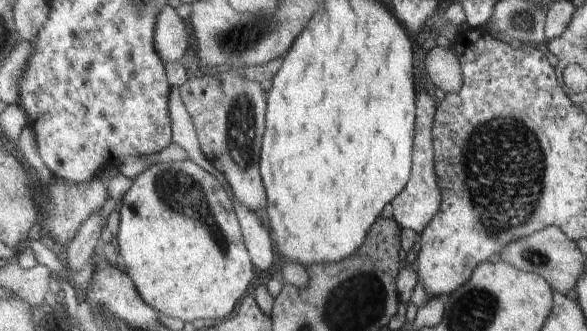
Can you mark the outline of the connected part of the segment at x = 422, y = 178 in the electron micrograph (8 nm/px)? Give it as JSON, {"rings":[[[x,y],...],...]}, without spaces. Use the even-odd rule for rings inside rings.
{"rings":[[[425,89],[417,90],[417,138],[414,141],[415,147],[412,154],[414,161],[412,178],[405,190],[392,202],[394,211],[392,218],[400,224],[402,230],[415,230],[419,235],[422,235],[432,224],[442,201],[442,195],[437,186],[437,176],[433,169],[433,116],[436,108],[432,97]]]}

